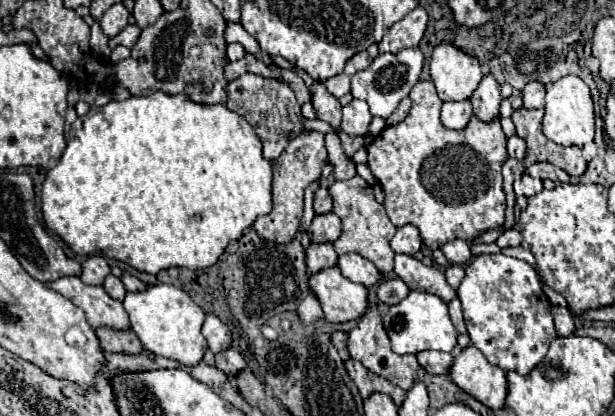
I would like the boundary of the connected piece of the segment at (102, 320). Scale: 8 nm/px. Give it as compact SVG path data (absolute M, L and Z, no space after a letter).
M74 276L60 278L46 286L60 292L80 310L84 310L86 320L94 330L100 326L106 326L112 330L130 330L130 320L122 302L110 298L102 286L88 286Z

